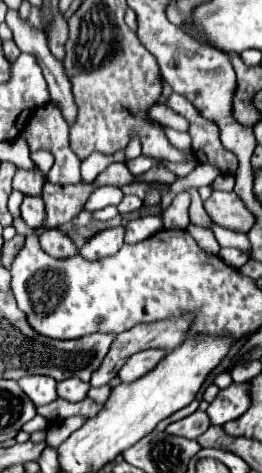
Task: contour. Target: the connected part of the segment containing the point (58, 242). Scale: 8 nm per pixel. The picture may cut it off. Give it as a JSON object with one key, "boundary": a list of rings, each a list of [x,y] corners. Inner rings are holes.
{"boundary":[[[49,229],[41,235],[41,249],[47,255],[53,255],[55,259],[69,259],[79,253],[73,241],[67,235],[63,235],[59,229]]]}

